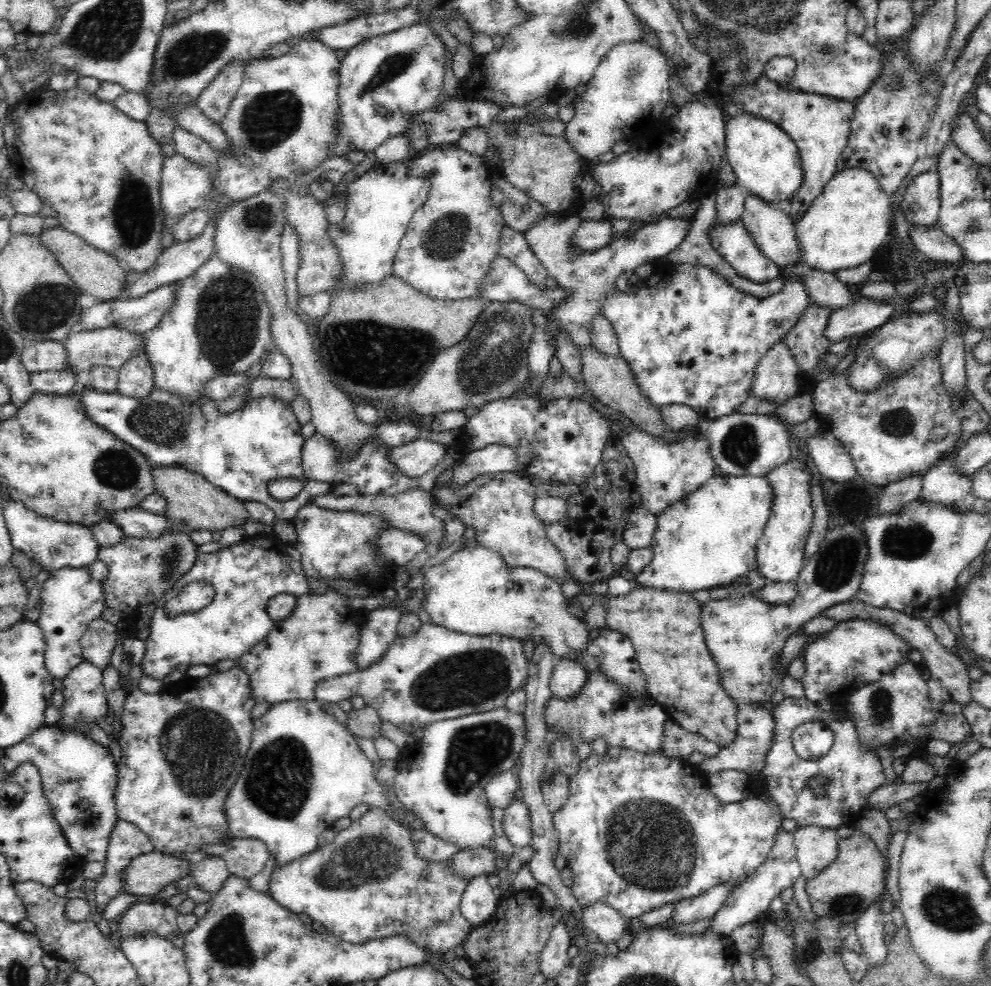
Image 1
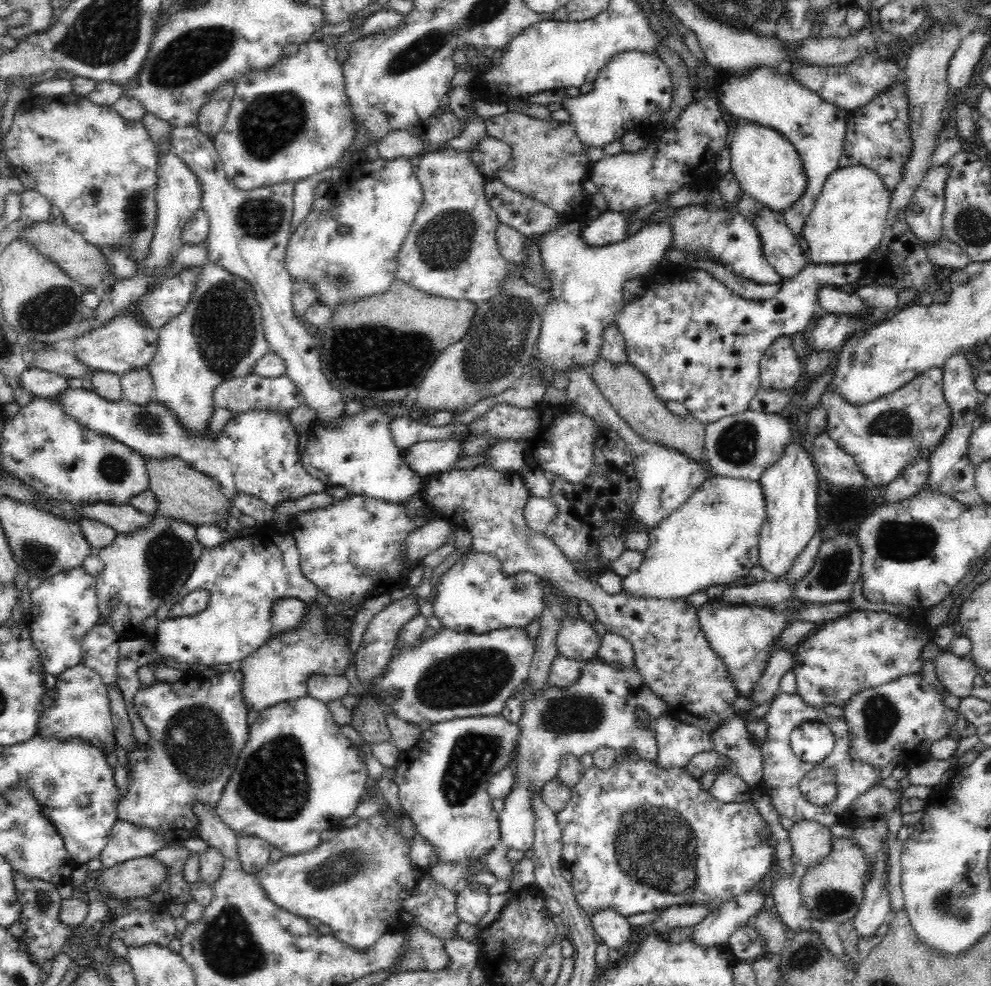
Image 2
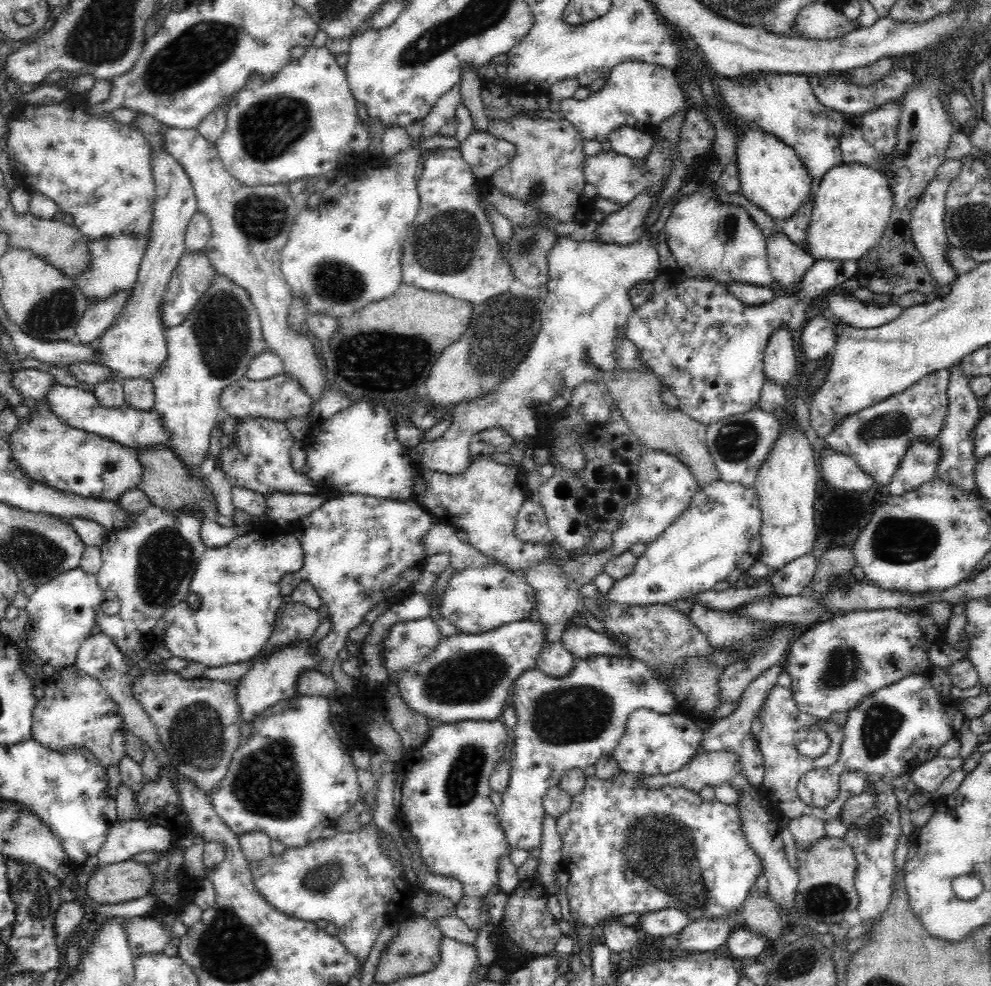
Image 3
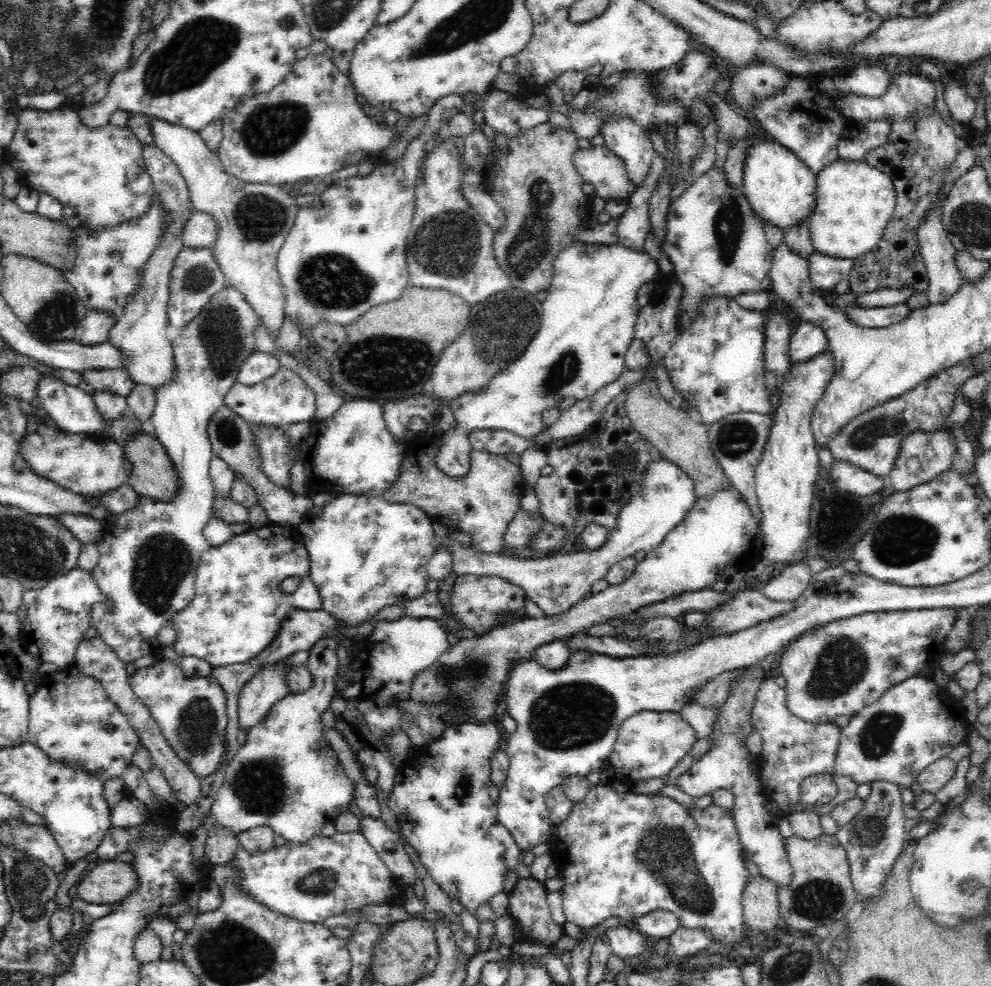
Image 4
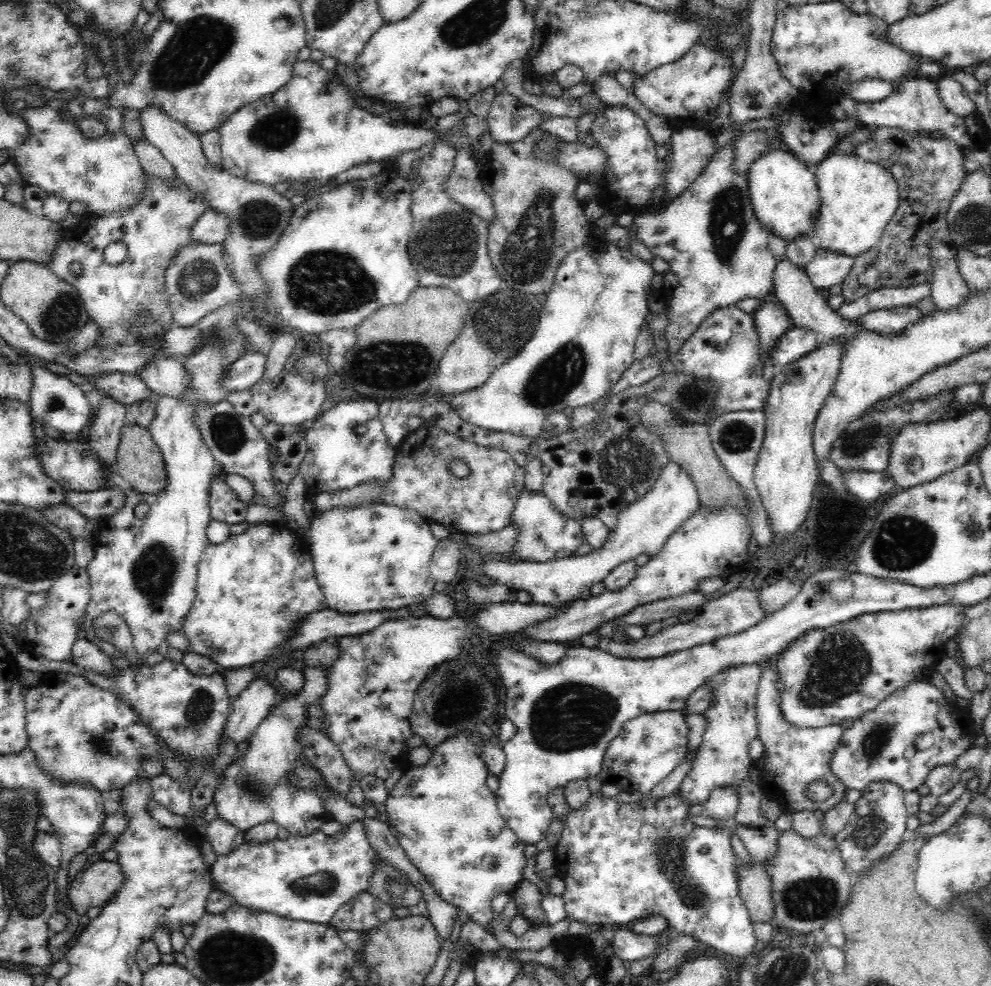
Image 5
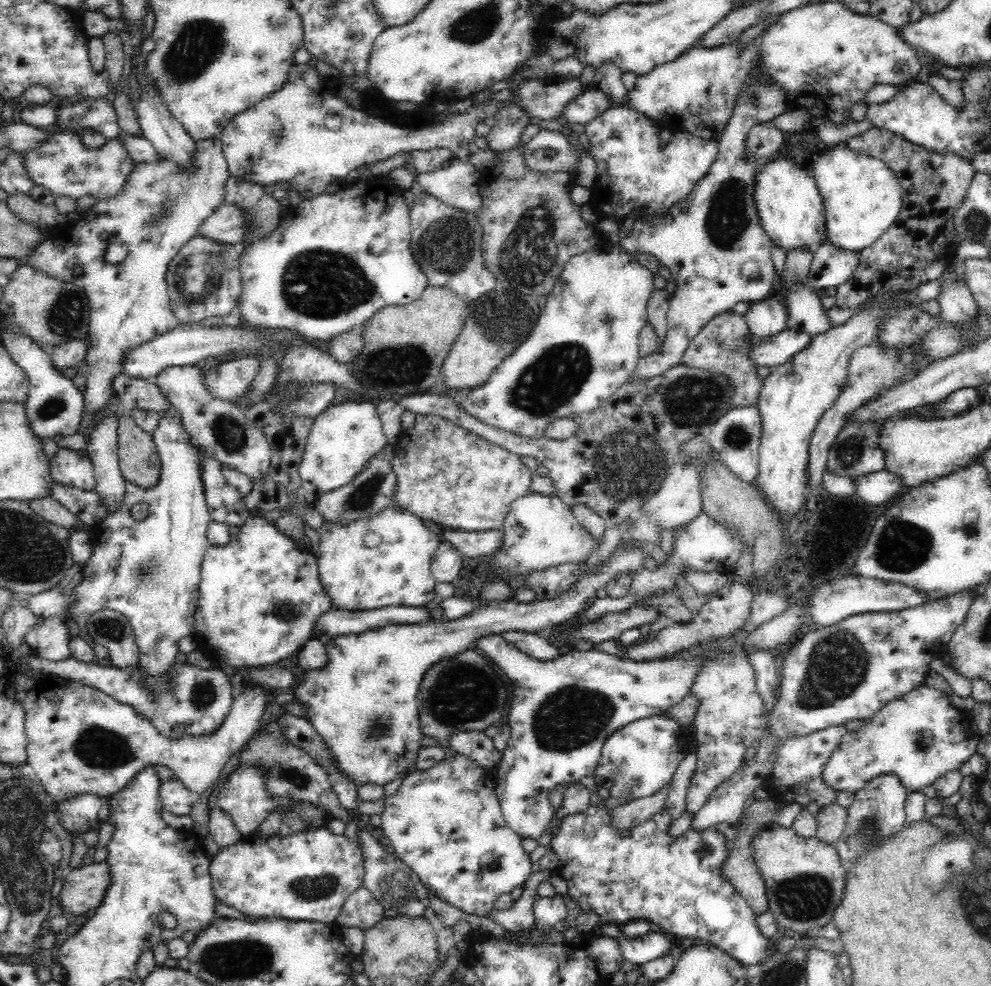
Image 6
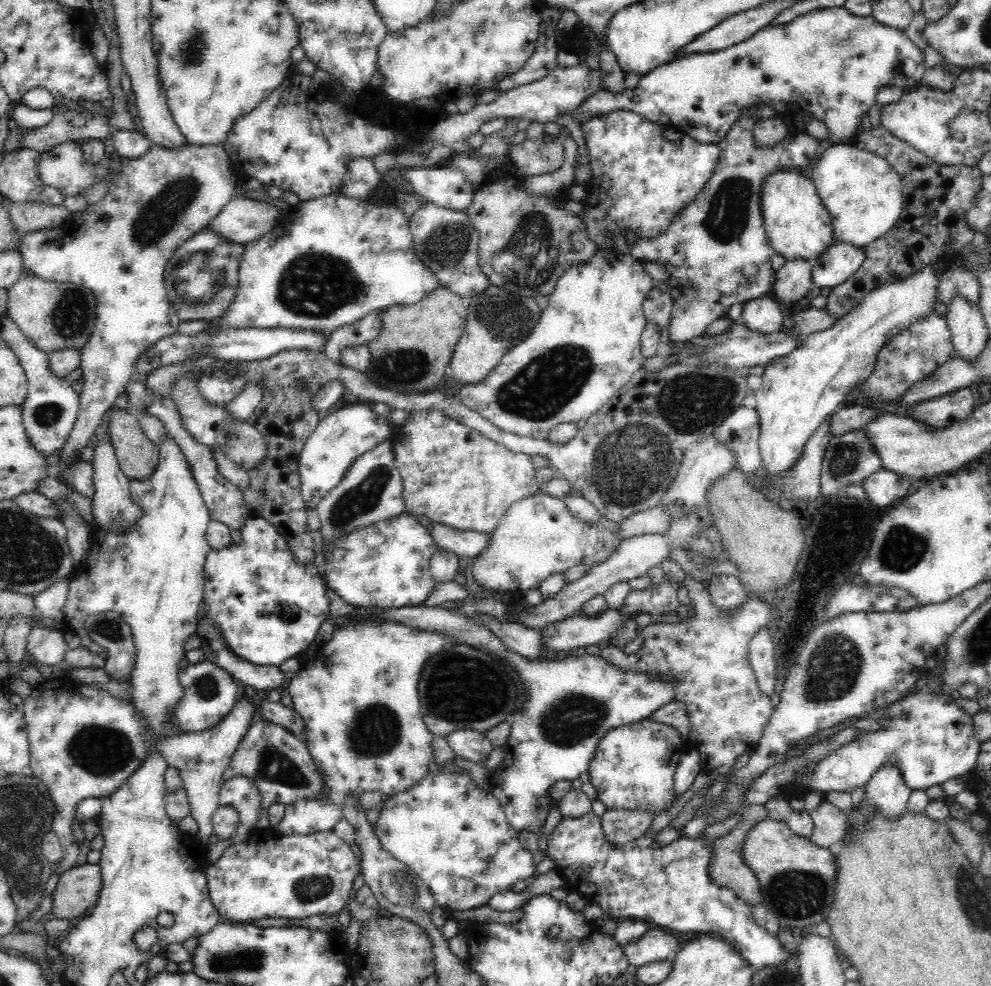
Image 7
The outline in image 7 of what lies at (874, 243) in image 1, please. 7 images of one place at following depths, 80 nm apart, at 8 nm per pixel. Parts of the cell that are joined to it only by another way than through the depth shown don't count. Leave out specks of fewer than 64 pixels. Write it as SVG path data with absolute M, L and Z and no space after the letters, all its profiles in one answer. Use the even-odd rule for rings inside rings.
M828 143L808 174L829 212L833 236L838 243L864 247L884 236L904 210L901 178L897 171L884 158L851 143Z

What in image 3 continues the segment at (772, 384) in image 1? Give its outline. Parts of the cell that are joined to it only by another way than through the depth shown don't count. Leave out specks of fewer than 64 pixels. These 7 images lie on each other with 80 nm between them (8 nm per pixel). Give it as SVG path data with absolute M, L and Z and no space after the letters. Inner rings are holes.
M776 328L768 338L763 356L764 376L775 380L779 386L785 387L788 380L796 372L796 352L792 331L787 328Z

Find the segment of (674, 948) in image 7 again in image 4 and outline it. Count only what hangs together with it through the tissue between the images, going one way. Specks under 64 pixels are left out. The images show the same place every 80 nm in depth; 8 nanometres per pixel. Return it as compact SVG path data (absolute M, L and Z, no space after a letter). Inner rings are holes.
M618 925L606 930L609 946L616 956L621 958L636 958L646 951L646 938L640 931L630 930L628 927Z

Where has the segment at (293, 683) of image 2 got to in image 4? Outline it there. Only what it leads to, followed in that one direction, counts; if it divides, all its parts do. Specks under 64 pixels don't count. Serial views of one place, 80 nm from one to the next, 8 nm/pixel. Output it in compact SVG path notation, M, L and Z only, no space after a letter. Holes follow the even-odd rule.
M265 665L241 688L238 702L238 728L248 732L258 724L270 709L284 696L290 694L287 687L288 666Z

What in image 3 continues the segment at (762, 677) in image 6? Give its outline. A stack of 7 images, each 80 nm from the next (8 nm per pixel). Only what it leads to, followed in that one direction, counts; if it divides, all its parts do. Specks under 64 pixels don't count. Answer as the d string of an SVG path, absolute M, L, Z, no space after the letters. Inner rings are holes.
M774 684L770 688L768 694L766 694L766 698L764 698L762 706L756 712L756 717L758 717L762 725L759 735L756 737L763 760L764 776L763 782L761 783L762 794L772 802L775 808L778 808L783 813L784 817L798 819L800 816L808 814L823 821L838 819L840 808L844 806L844 802L853 796L858 796L867 789L867 776L864 773L855 773L854 771L845 772L839 775L838 787L840 789L835 801L832 801L822 808L806 805L796 792L798 782L809 770L818 767L826 768L836 764L838 754L840 754L840 746L843 742L843 726L834 723L832 720L819 722L816 717L806 715L806 713L796 707L794 697L792 697L790 690L778 684ZM814 725L820 725L822 731L828 735L830 744L828 744L826 752L822 752L818 758L806 758L796 750L793 738L800 729Z

